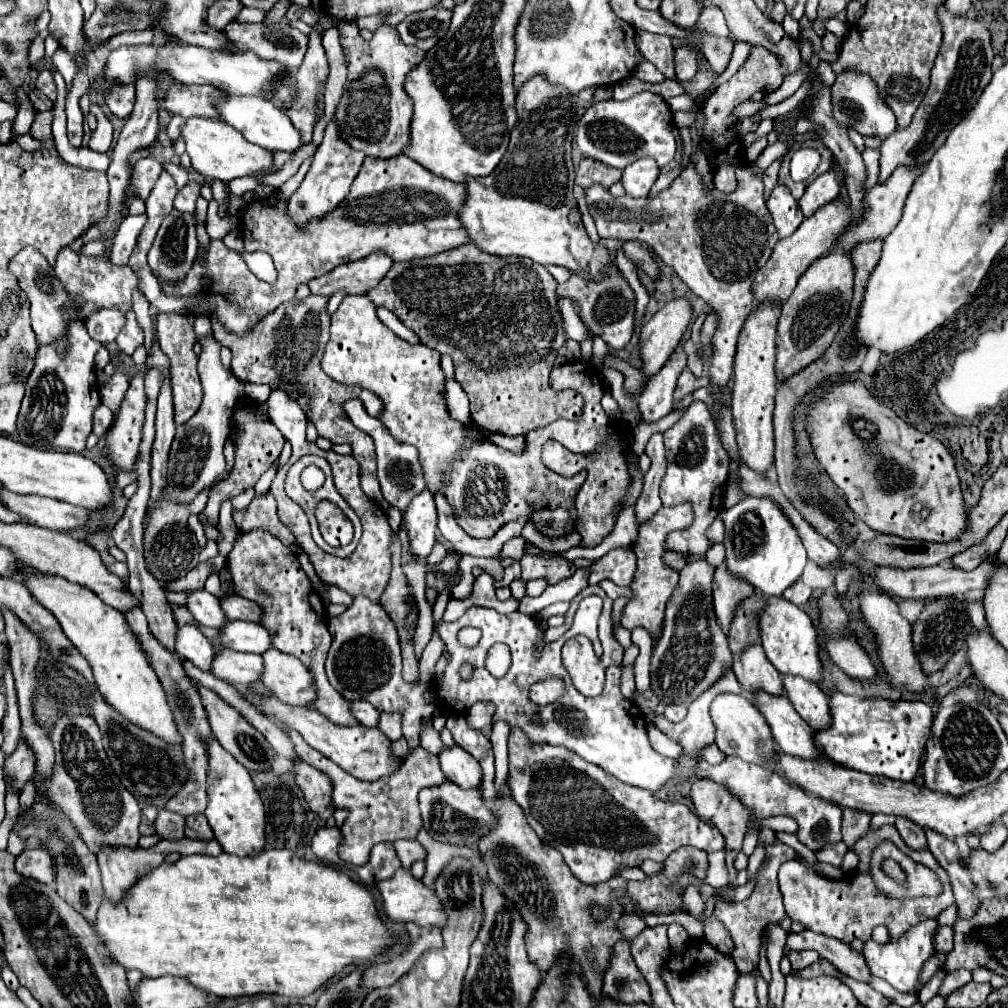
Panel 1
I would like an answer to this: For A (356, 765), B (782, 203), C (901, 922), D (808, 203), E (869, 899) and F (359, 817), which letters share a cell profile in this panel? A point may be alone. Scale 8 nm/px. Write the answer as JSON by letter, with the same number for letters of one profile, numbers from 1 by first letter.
{"A":1,"B":2,"C":3,"D":4,"E":3,"F":5}

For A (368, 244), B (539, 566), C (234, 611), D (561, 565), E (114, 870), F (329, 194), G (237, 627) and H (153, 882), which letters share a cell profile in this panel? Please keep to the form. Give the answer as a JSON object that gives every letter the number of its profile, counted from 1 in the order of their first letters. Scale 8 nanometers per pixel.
{"A":1,"B":2,"C":3,"D":2,"E":4,"F":5,"G":6,"H":7}

